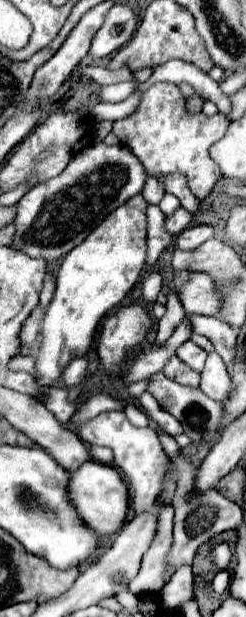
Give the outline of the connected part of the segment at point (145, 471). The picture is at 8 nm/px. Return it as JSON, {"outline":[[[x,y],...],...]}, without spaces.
{"outline":[[[106,411],[84,423],[84,433],[80,433],[80,439],[88,445],[102,445],[102,447],[110,447],[114,451],[112,465],[124,475],[124,479],[130,487],[134,513],[142,513],[150,505],[154,505],[156,497],[162,491],[162,477],[168,467],[168,457],[166,457],[154,429],[150,429],[150,427],[138,429],[138,427],[130,425],[124,411]]]}

